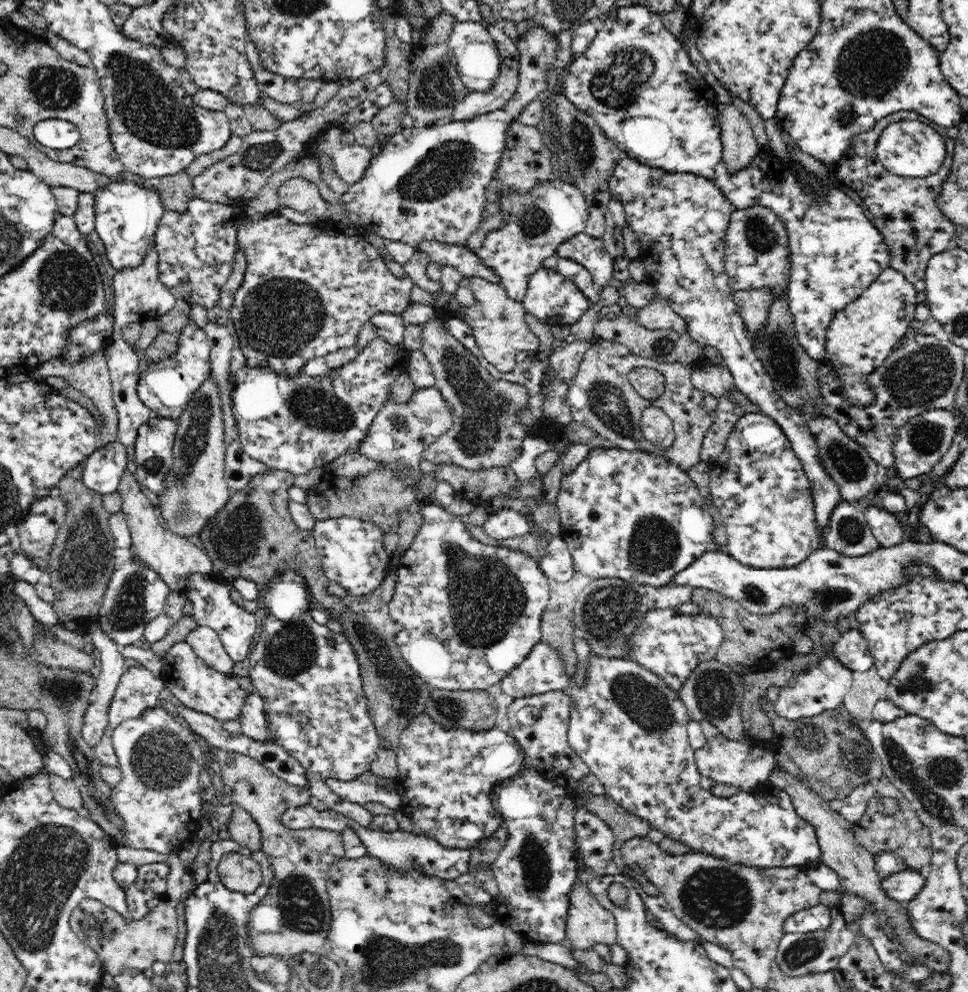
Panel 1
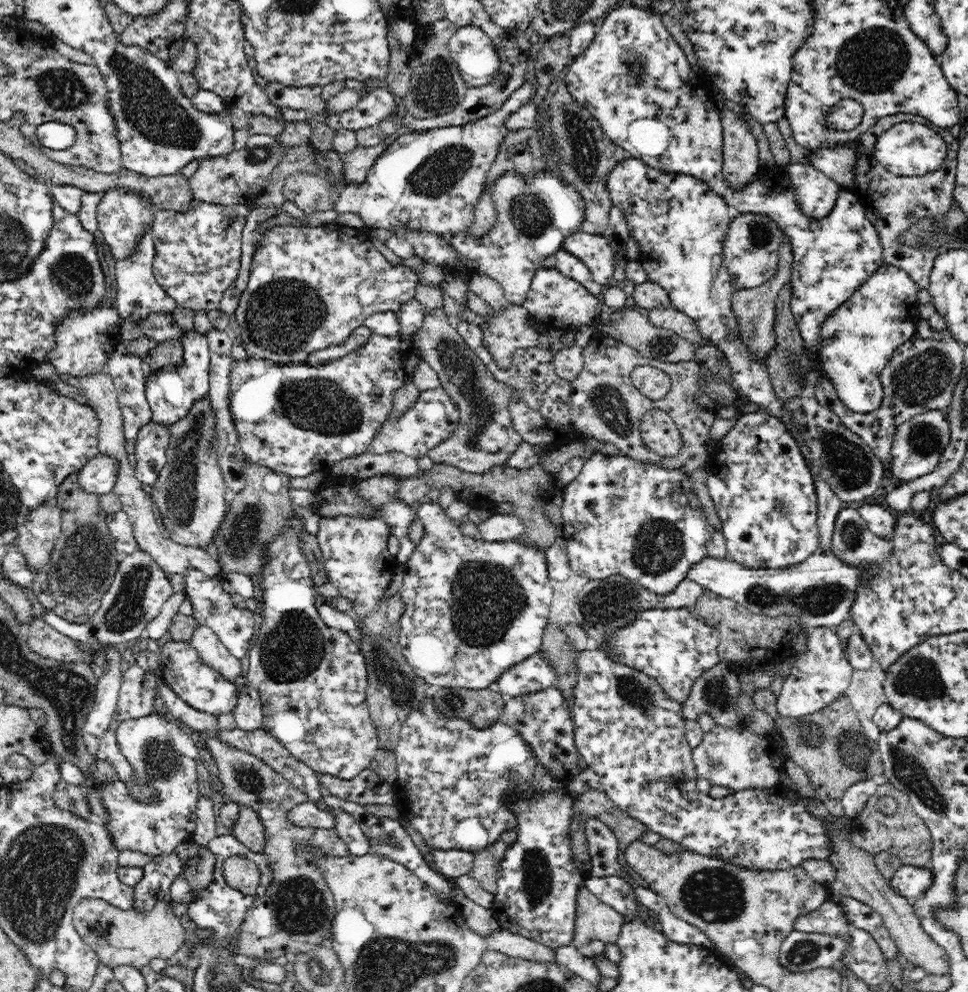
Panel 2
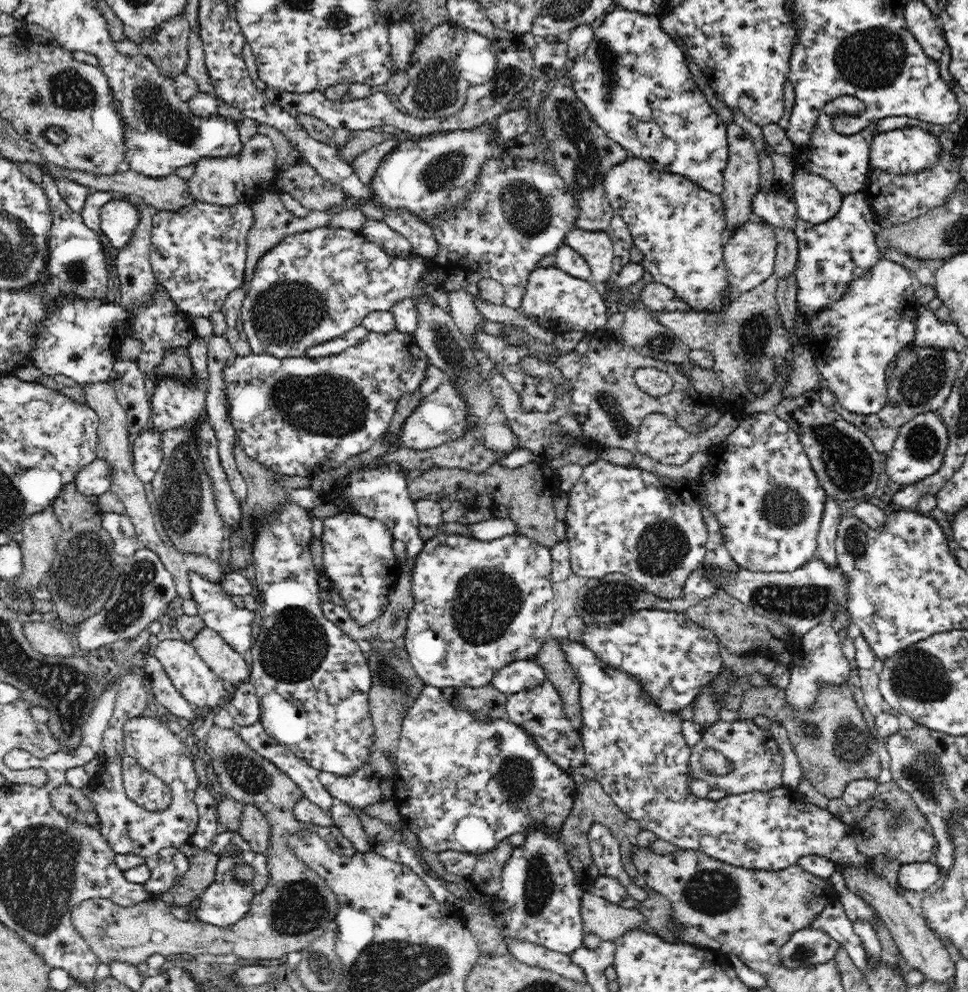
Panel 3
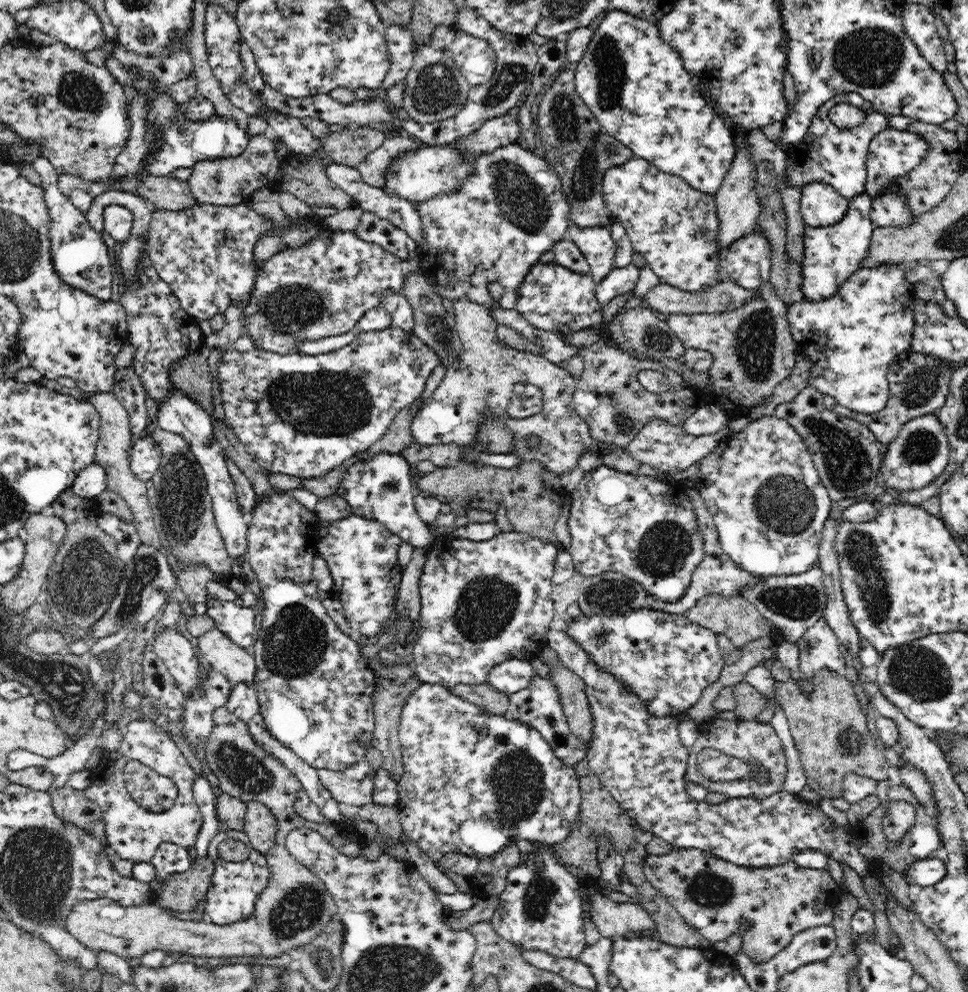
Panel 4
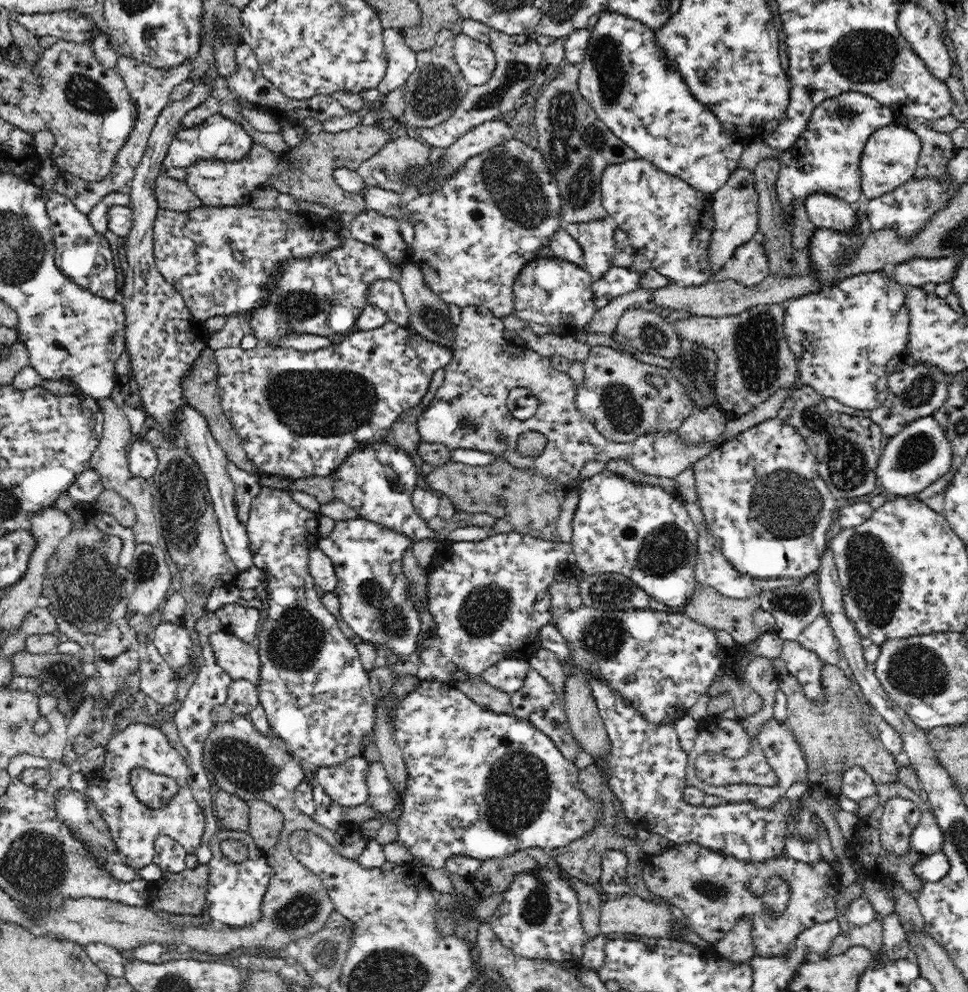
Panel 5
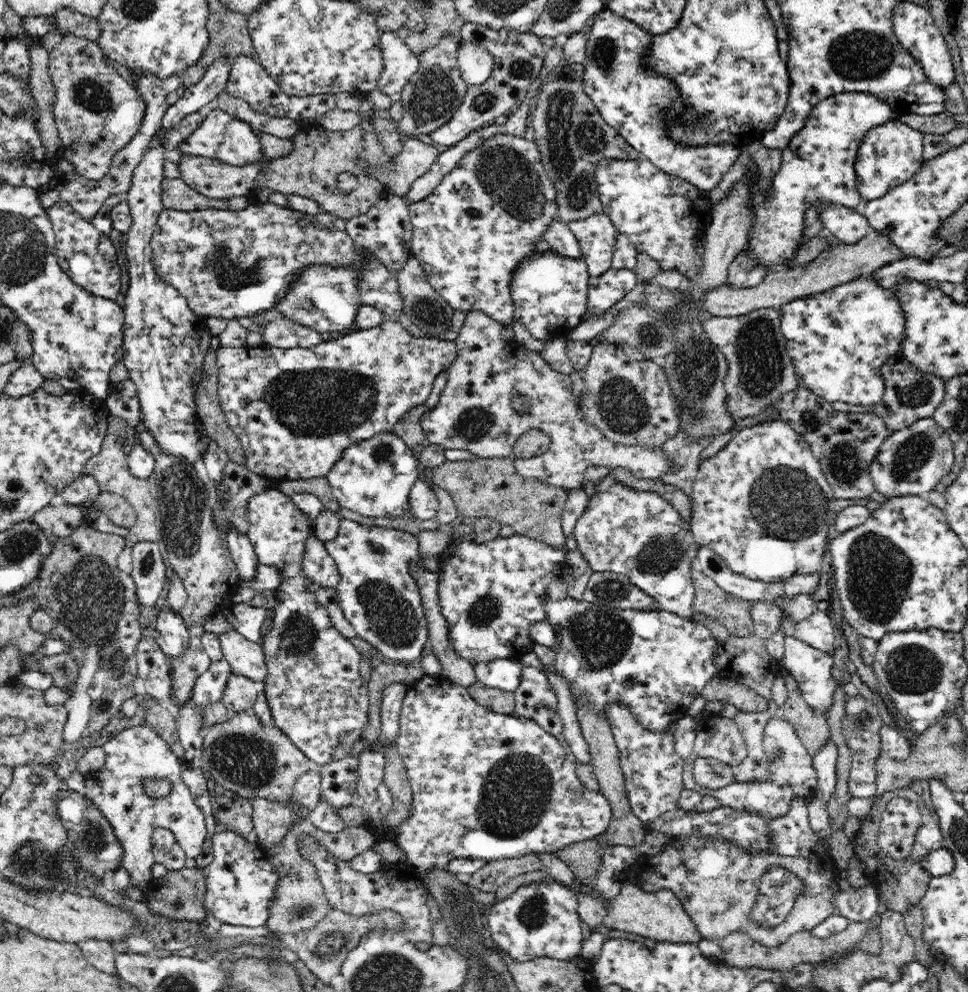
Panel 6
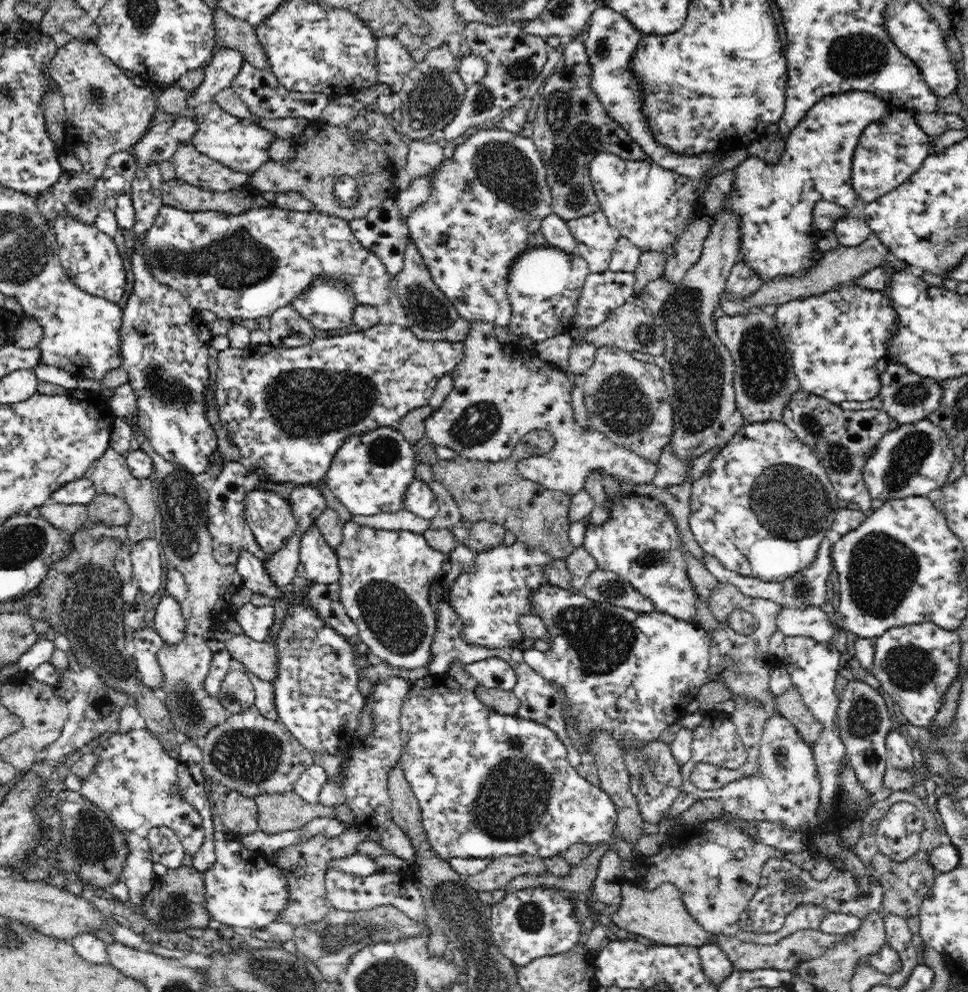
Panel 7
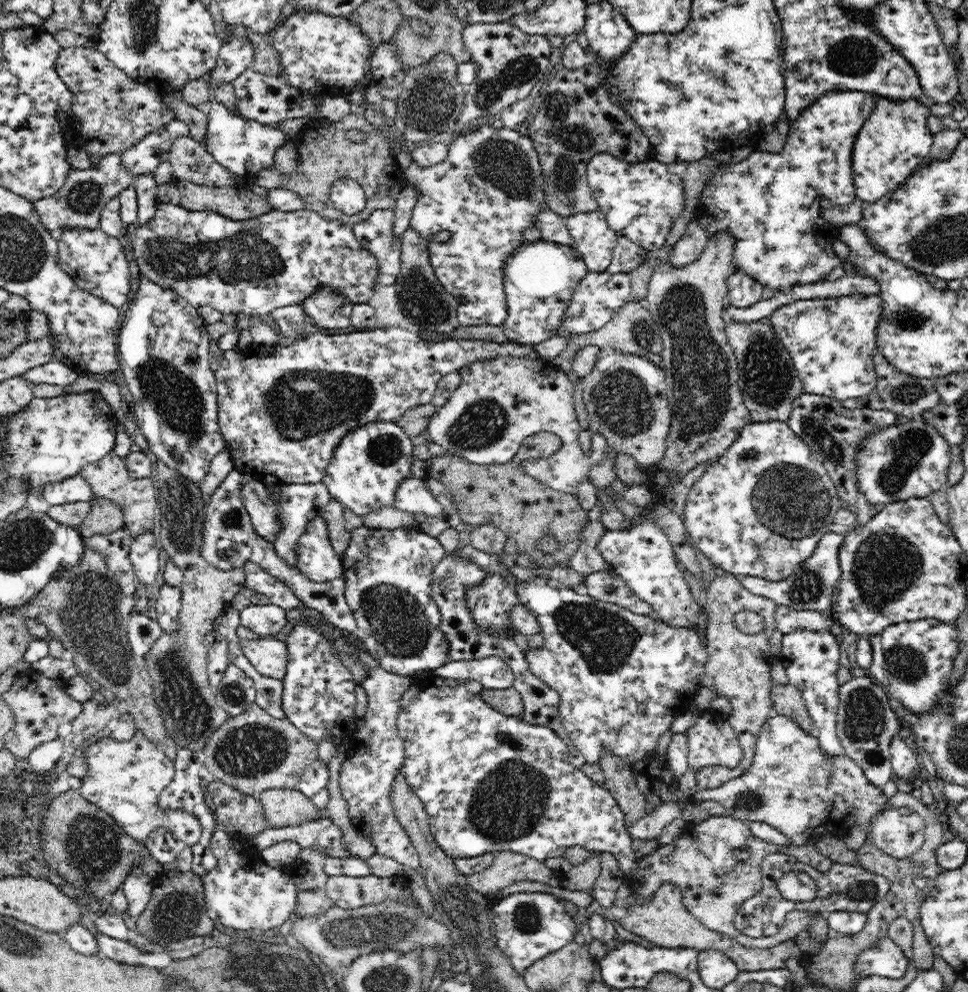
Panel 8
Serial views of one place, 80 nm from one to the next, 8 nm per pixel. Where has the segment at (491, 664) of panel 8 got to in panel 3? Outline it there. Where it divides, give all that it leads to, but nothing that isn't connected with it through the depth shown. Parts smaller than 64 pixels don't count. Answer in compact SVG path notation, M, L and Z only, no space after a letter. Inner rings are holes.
M535 658L510 662L492 677L491 684L504 695L514 695L548 681L548 675Z

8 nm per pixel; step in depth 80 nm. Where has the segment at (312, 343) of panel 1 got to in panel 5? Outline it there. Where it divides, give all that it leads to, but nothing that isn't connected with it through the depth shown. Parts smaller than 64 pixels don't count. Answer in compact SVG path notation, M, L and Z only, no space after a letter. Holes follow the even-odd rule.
M344 236L342 246L326 252L316 254L312 258L292 258L288 264L277 270L278 282L274 284L274 290L270 292L270 298L262 306L257 306L252 311L250 326L259 338L260 345L271 348L282 347L280 340L289 332L296 334L315 334L316 336L330 336L330 334L342 334L354 328L355 322L360 316L364 306L367 305L367 293L369 287L378 280L398 282L402 266L389 260L382 250L359 242L355 238Z

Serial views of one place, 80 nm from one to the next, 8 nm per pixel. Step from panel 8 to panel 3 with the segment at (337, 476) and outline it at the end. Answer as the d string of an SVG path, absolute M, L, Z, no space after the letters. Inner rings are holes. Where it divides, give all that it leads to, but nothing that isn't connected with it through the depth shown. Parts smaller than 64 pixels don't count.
M380 464L376 468L357 468L352 470L341 482L345 496L354 506L355 512L371 519L384 522L390 529L394 539L402 540L406 545L405 558L415 558L424 548L426 540L419 535L419 516L415 502L408 495L407 482L404 470L398 464Z

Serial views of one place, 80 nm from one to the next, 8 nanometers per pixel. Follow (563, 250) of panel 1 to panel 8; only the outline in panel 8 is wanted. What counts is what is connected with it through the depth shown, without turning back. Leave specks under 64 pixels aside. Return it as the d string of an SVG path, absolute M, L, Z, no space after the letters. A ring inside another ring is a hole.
M598 208L594 212L576 214L575 216L564 218L563 222L574 240L573 248L582 255L587 269L589 271L606 271L611 264L617 238L620 235L609 228L602 211Z

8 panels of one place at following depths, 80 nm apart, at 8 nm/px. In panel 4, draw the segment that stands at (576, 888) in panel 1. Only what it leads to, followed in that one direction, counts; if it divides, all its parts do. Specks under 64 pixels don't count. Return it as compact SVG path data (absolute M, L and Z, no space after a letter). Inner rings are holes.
M597 892L589 903L589 917L604 938L613 940L642 930L655 932L652 917L636 902L618 903Z

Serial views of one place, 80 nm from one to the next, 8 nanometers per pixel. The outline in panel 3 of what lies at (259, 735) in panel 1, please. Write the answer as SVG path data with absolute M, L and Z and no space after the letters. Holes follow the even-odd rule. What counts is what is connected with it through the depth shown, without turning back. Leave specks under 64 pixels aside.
M246 680L235 690L225 710L234 718L235 725L246 727L257 724L261 717L261 705L254 685Z

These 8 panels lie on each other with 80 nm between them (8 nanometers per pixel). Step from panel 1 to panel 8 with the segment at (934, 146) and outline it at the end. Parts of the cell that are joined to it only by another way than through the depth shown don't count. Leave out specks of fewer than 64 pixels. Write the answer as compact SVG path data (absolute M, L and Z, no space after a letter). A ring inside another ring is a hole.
M872 95L874 110L858 132L852 154L857 197L869 203L897 189L920 166L922 158L929 154L934 136L927 125L931 110L919 100L890 100Z

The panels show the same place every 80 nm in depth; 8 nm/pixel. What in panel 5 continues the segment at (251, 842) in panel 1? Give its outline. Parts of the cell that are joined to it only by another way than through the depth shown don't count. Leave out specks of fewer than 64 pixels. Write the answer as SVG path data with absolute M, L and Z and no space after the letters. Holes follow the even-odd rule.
M249 799L247 803L249 804L248 833L260 851L268 852L277 846L280 834L284 830L284 815L262 800Z

